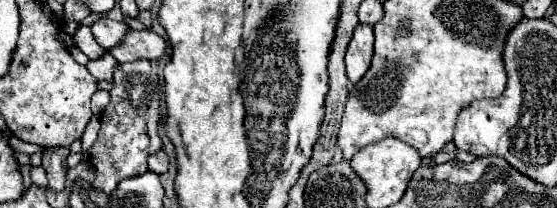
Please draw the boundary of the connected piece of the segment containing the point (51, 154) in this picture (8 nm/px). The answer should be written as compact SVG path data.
M48 148L42 152L42 168L48 172L48 186L56 192L64 190L64 182L66 182L66 158L68 158L70 150L68 148Z

